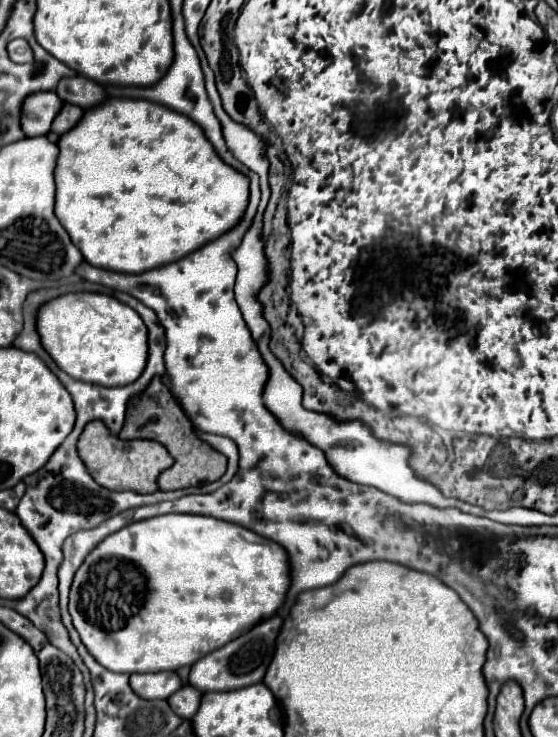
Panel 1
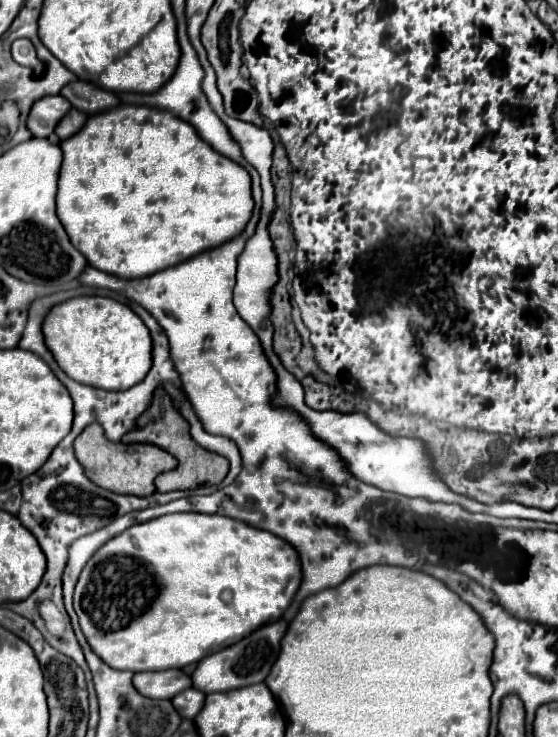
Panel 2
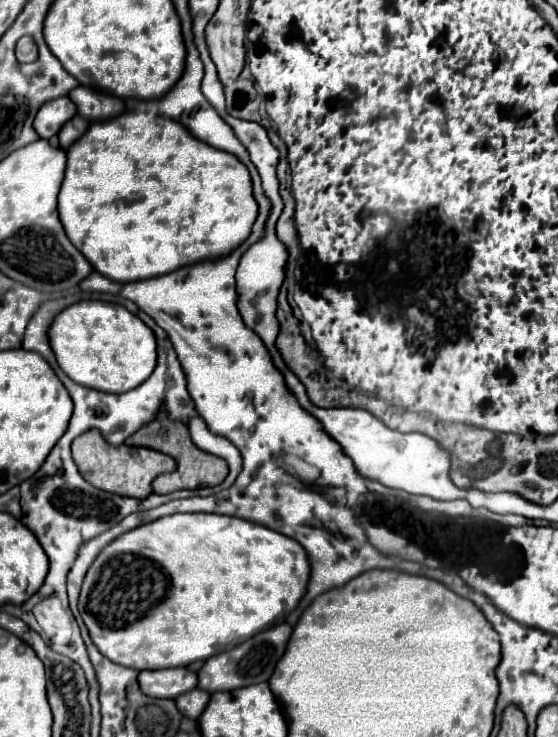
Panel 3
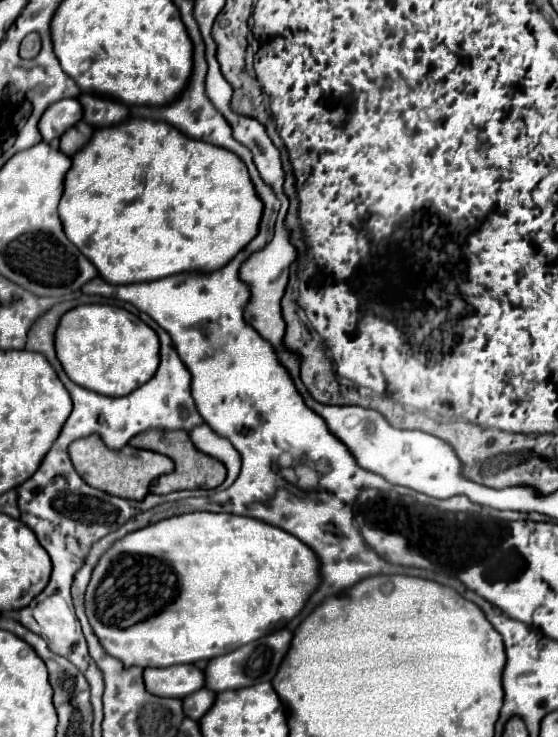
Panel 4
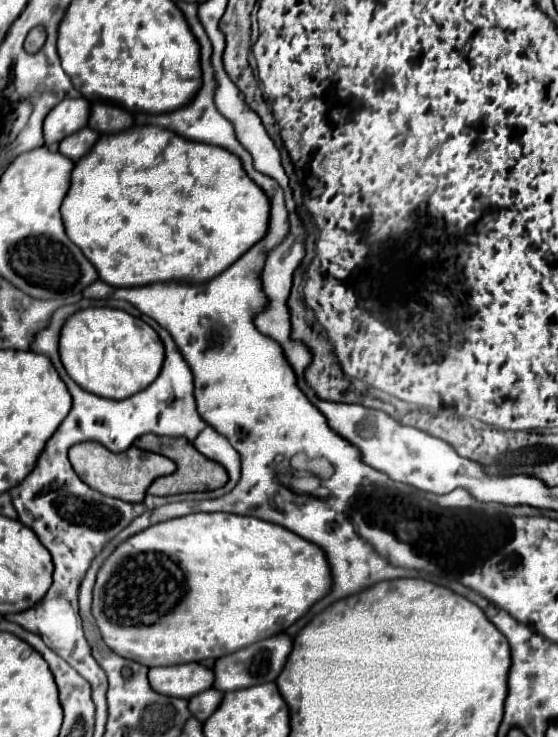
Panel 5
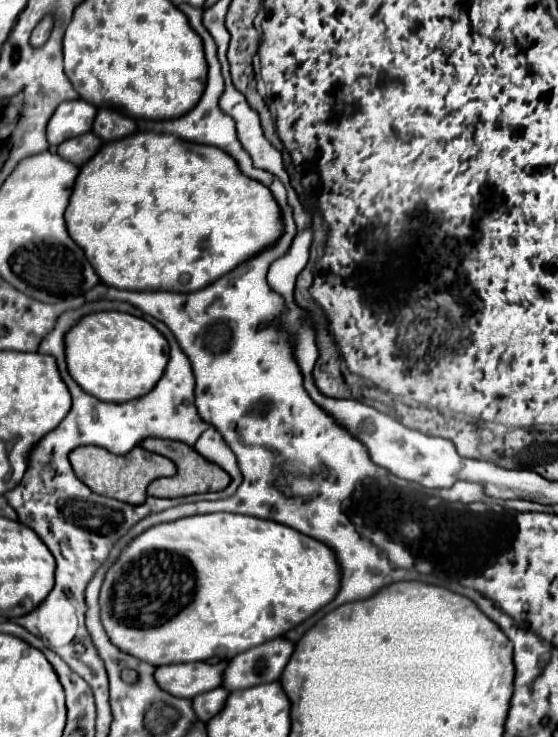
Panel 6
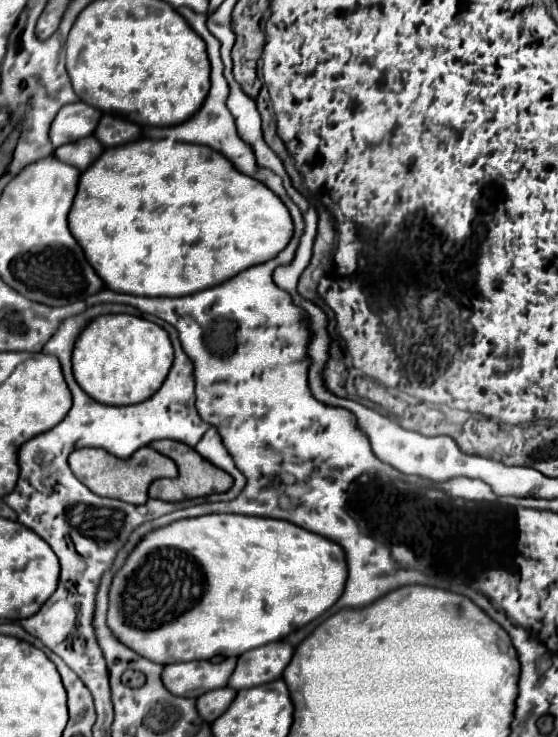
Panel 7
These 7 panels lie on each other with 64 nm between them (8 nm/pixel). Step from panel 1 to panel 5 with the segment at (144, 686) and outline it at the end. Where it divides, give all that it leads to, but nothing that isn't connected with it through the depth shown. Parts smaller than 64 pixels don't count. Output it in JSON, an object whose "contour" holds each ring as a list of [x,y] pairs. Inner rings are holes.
{"contour":[[[202,664],[150,668],[148,678],[150,678],[150,686],[156,692],[186,700],[214,686],[214,670]]]}

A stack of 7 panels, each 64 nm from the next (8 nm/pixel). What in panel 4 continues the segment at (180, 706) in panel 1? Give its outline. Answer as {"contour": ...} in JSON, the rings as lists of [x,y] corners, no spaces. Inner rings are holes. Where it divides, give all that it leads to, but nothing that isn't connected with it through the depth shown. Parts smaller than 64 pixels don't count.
{"contour":[[[202,688],[184,698],[184,714],[188,714],[188,718],[192,720],[200,720],[214,706],[214,700],[216,700],[216,692]]]}

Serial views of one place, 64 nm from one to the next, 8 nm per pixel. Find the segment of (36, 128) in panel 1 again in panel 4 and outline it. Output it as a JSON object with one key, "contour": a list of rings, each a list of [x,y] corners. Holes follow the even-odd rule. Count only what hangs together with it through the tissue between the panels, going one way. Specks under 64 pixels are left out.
{"contour":[[[66,98],[56,104],[52,104],[40,118],[40,134],[46,142],[52,142],[54,138],[60,138],[68,128],[76,126],[84,116],[82,104],[76,98]]]}

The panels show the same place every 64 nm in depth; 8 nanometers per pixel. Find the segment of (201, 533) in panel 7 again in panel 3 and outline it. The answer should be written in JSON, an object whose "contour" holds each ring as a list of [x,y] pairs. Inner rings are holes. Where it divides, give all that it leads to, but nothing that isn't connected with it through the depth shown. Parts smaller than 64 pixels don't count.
{"contour":[[[172,514],[166,518],[158,518],[156,522],[144,524],[140,528],[134,528],[122,536],[118,536],[114,542],[110,542],[100,556],[92,562],[88,576],[82,584],[78,610],[84,618],[84,624],[88,626],[90,638],[98,646],[98,650],[110,658],[112,662],[136,670],[158,670],[158,668],[174,668],[174,666],[188,666],[196,660],[208,660],[214,654],[224,652],[224,648],[232,648],[272,626],[276,626],[282,618],[286,618],[300,602],[300,598],[306,594],[306,586],[310,580],[310,560],[306,556],[306,550],[294,540],[288,538],[276,530],[270,530],[262,524],[248,522],[242,518],[230,518],[222,514]]]}

